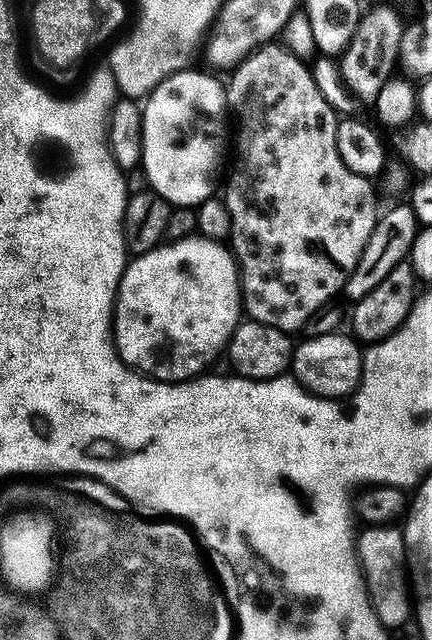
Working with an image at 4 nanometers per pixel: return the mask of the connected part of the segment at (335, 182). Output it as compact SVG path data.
M272 42L270 44L264 44L255 49L254 53L250 56L246 56L243 61L240 62L239 67L234 69L230 73L231 84L229 80L229 87L227 88L227 102L232 113L235 112L239 115L239 157L235 160L235 173L227 180L227 193L225 193L225 199L227 201L227 209L231 214L231 234L229 237L229 247L238 263L239 274L241 277L241 291L243 294L243 308L245 309L246 315L250 319L261 322L265 326L273 326L277 330L288 334L295 334L295 331L306 329L309 318L313 318L313 314L317 314L317 310L321 310L323 304L330 304L336 299L335 296L338 292L342 293L347 286L347 280L353 274L353 270L357 266L357 262L361 258L361 254L365 250L365 246L369 242L369 238L373 234L375 229L375 222L377 219L377 211L375 212L375 188L368 177L357 174L353 170L349 170L349 166L345 166L345 162L341 162L341 154L337 154L337 134L335 133L335 126L337 123L337 113L331 108L326 98L322 96L321 90L318 89L317 82L314 81L314 74L310 67L305 66L304 61L298 56L294 56L290 50L288 50L282 43Z

